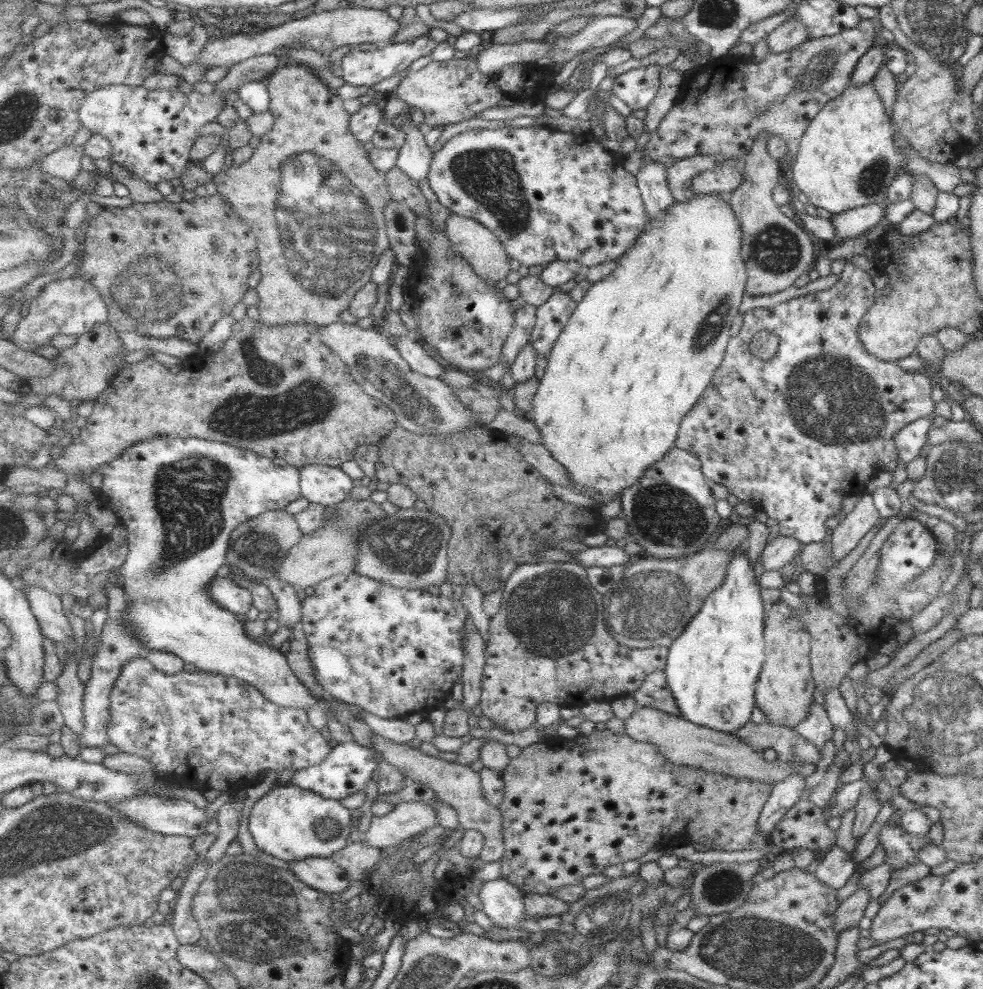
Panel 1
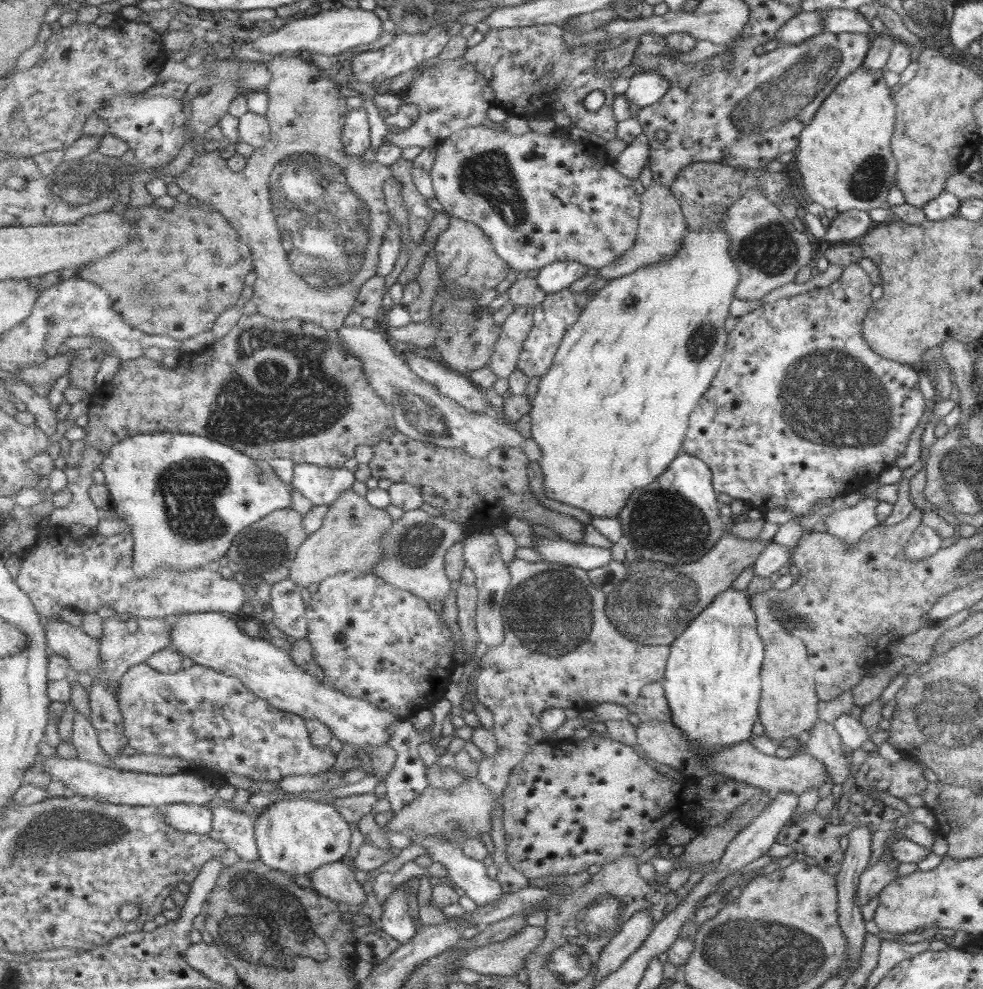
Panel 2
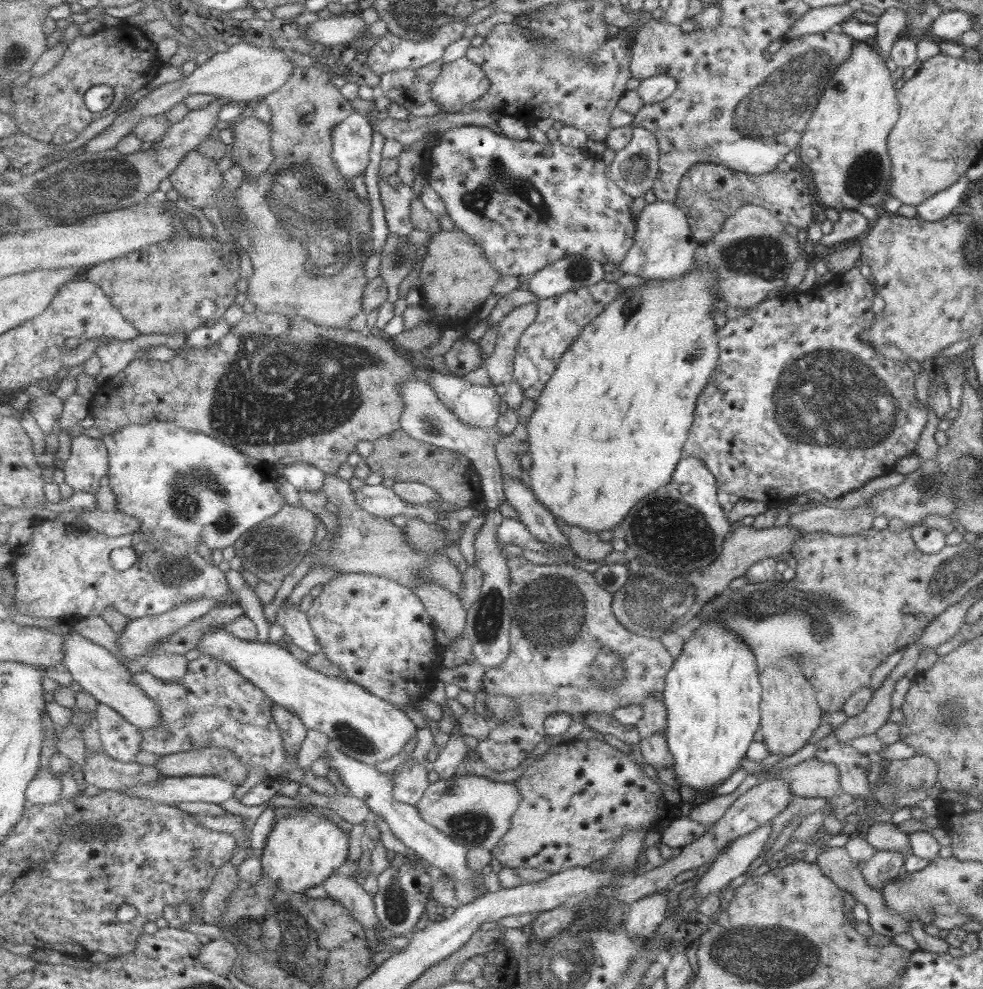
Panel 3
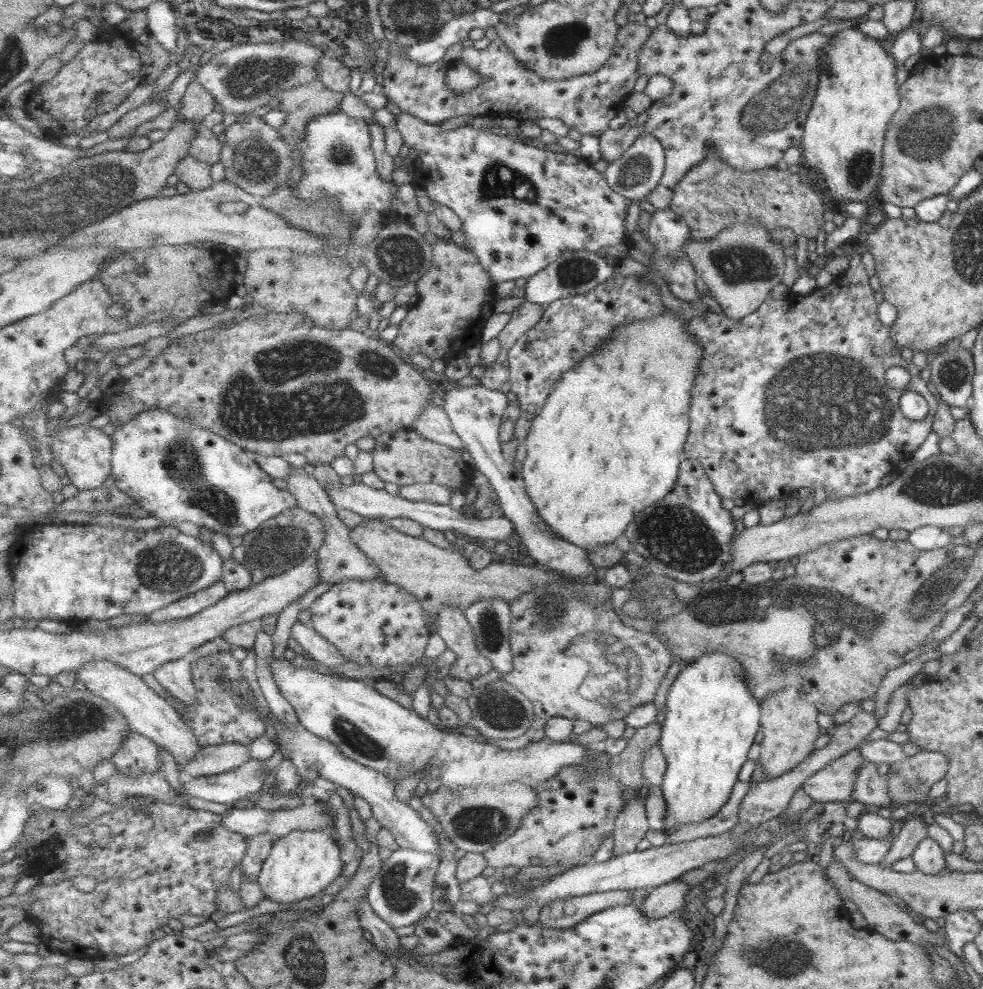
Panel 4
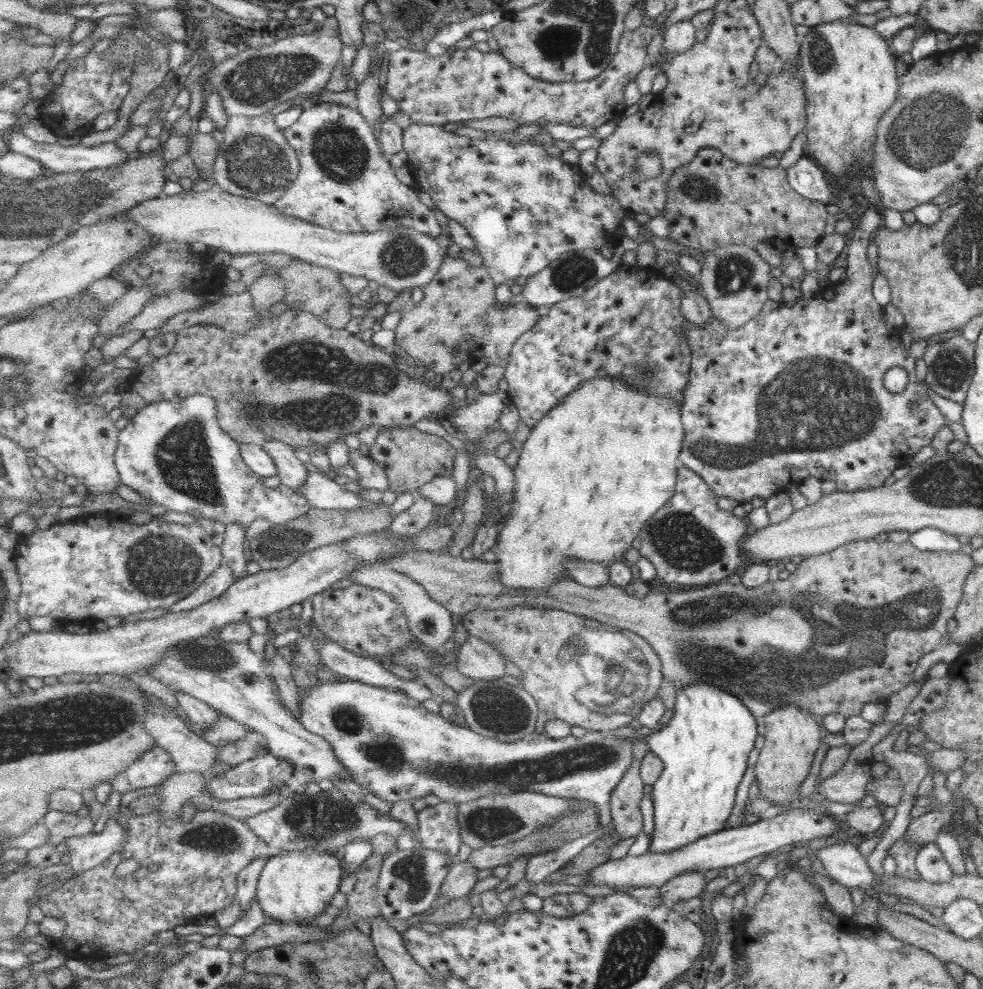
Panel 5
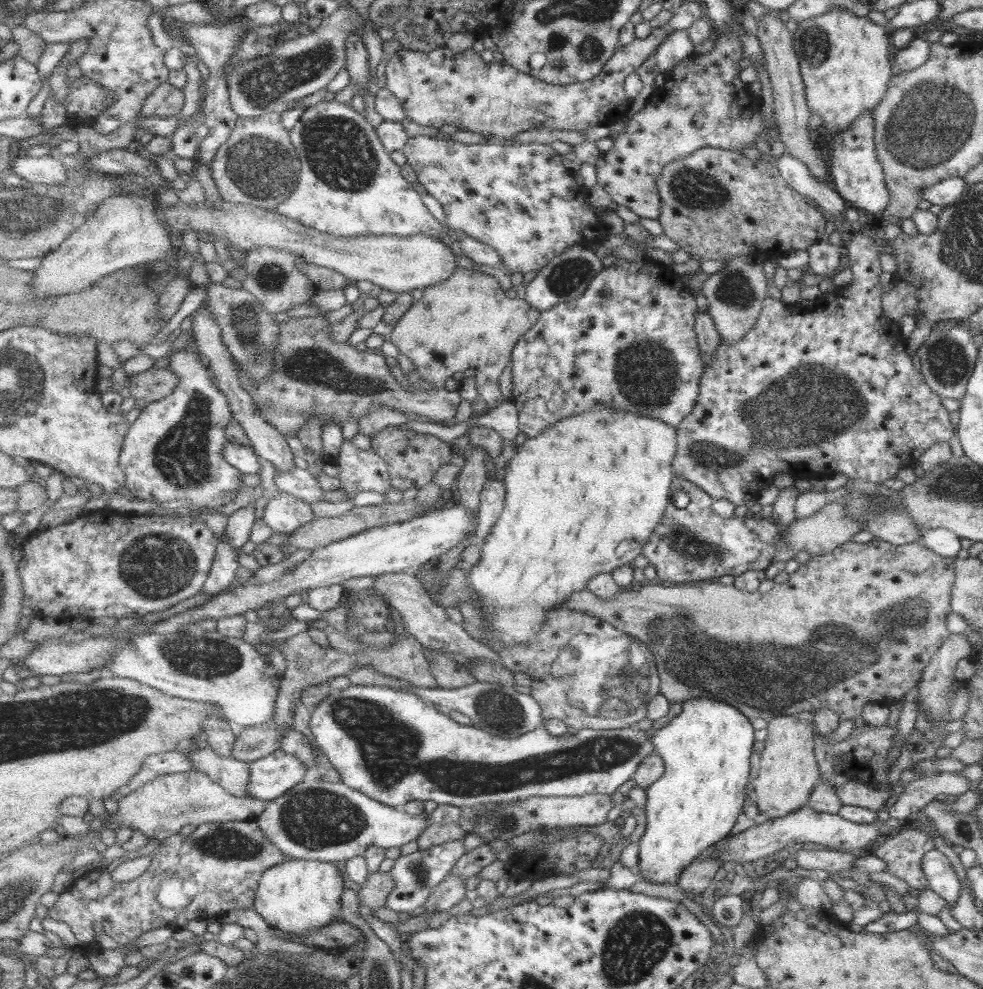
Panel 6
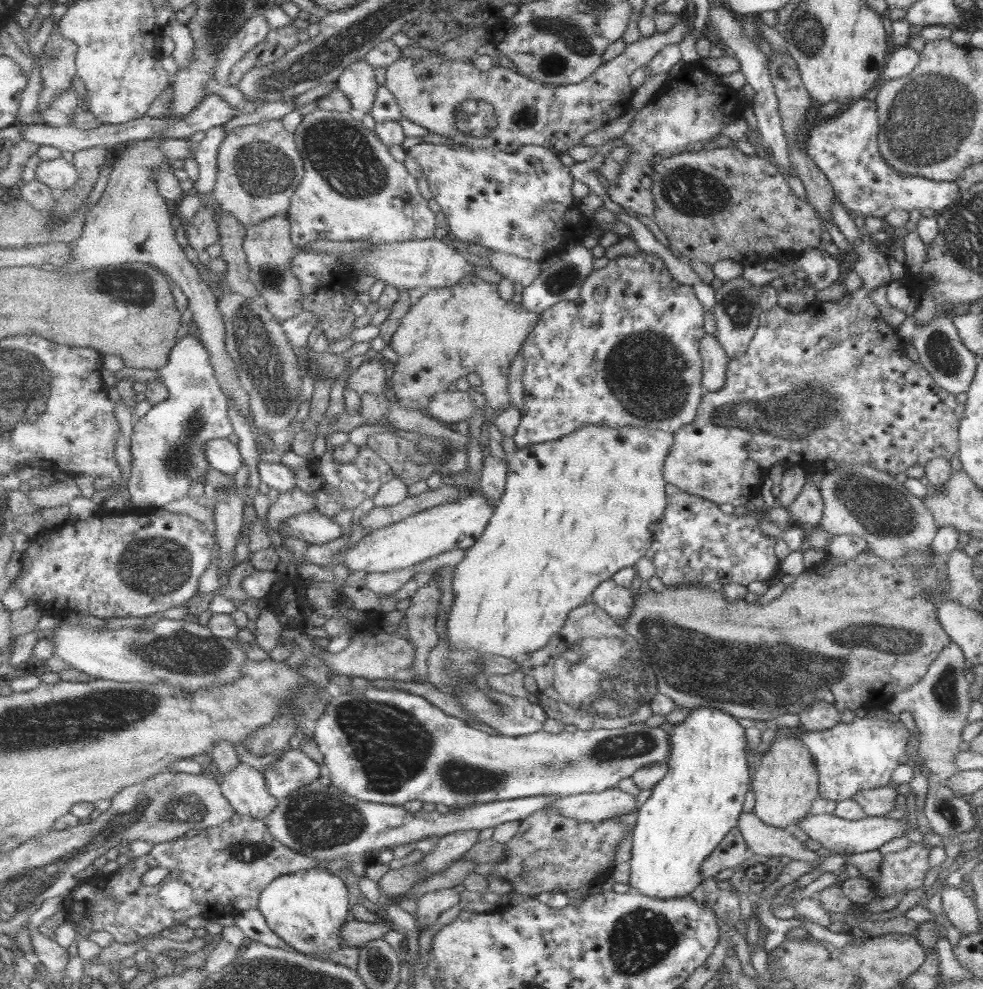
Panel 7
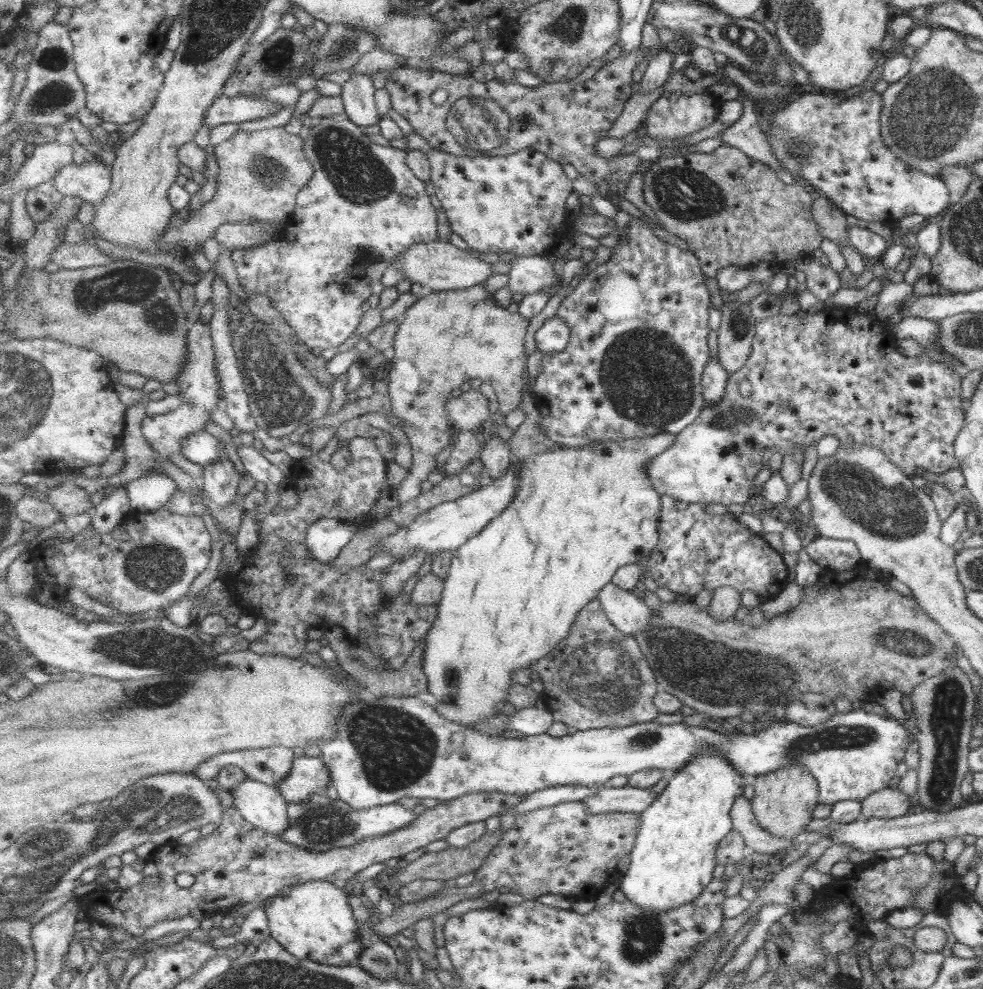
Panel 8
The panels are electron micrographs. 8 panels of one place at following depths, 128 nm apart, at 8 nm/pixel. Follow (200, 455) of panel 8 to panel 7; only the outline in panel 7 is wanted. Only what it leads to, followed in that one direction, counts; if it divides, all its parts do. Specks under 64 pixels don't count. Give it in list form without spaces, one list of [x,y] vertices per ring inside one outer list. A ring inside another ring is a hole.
[[[228,438],[210,440],[207,443],[207,459],[213,469],[228,476],[237,474],[243,468],[243,457],[238,444]]]

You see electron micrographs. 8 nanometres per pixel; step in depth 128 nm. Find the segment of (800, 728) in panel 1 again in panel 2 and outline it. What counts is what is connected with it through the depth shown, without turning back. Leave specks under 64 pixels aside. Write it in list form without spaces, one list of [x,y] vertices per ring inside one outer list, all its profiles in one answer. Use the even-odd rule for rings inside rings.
[[[817,719],[802,738],[806,744],[803,752],[810,754],[825,766],[824,769],[831,776],[833,784],[842,784],[848,778],[851,762],[844,758],[845,748],[841,745],[833,725]]]

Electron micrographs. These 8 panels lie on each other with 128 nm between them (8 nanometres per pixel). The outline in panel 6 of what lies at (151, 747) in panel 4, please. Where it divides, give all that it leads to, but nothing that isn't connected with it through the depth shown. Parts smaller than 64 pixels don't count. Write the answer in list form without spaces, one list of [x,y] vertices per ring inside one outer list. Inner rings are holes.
[[[185,749],[151,755],[150,758],[147,758],[147,762],[143,763],[143,767],[135,778],[131,779],[127,786],[121,787],[119,791],[115,792],[113,799],[117,802],[123,800],[125,796],[129,796],[137,788],[145,786],[159,776],[187,772],[193,768],[193,762],[189,760]]]

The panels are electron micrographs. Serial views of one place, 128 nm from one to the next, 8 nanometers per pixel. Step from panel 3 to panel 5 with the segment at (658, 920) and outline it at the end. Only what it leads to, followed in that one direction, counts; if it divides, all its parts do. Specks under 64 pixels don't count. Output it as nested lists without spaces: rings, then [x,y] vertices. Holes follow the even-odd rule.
[[[703,872],[681,874],[672,880],[669,880],[660,890],[659,894],[663,906],[673,908],[677,902],[691,900],[697,897],[704,889]]]

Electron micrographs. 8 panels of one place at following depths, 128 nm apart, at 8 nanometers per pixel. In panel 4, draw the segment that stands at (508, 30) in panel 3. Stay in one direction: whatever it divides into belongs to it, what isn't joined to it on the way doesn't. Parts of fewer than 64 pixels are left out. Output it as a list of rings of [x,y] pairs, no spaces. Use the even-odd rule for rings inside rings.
[[[633,22],[627,23],[619,29],[615,50],[611,53],[609,61],[599,71],[559,80],[545,79],[537,71],[527,68],[518,59],[518,56],[515,56],[513,49],[509,48],[507,43],[499,37],[491,41],[485,49],[478,50],[471,45],[463,48],[463,52],[457,61],[473,67],[475,71],[483,75],[485,82],[479,88],[475,88],[471,92],[465,92],[465,94],[451,92],[451,88],[447,86],[447,71],[449,71],[451,66],[449,62],[439,61],[435,64],[420,65],[415,60],[409,60],[407,56],[393,54],[389,57],[383,73],[383,94],[393,101],[401,112],[411,113],[411,115],[434,125],[441,124],[447,118],[463,116],[463,114],[509,117],[516,118],[520,122],[535,121],[539,118],[558,118],[569,129],[577,129],[583,134],[600,135],[605,130],[609,130],[609,122],[617,116],[617,112],[620,110],[624,111],[626,108],[625,102],[627,102],[629,94],[634,92],[635,82],[637,82],[637,78],[642,73],[639,68],[638,55],[642,54],[643,45],[645,45],[650,36],[651,29],[649,26]]]

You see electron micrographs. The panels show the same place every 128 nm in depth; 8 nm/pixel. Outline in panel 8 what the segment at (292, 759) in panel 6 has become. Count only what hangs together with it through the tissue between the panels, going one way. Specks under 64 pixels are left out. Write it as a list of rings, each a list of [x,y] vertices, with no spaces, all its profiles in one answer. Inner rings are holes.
[[[303,754],[301,757],[295,758],[289,775],[279,781],[277,789],[286,797],[288,803],[303,803],[303,801],[308,801],[312,794],[325,794],[329,785],[331,785],[331,774],[326,768],[324,760],[320,756],[311,757]]]

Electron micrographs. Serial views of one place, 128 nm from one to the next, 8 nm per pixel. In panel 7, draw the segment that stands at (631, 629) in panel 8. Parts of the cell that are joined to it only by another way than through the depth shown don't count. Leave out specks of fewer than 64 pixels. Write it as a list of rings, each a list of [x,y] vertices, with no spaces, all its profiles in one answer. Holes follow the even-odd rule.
[[[606,580],[595,589],[591,601],[608,612],[611,619],[622,625],[630,618],[630,613],[635,607],[635,589],[617,584],[615,580]]]

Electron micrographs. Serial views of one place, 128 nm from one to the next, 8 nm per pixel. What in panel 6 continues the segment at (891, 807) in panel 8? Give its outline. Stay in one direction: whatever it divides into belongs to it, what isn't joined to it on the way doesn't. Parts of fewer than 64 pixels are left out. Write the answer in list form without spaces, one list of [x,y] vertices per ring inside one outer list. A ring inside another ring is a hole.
[[[851,779],[846,784],[839,785],[834,790],[841,805],[858,806],[877,812],[884,807],[885,799],[889,797],[889,789],[883,793],[863,783],[859,779]]]

